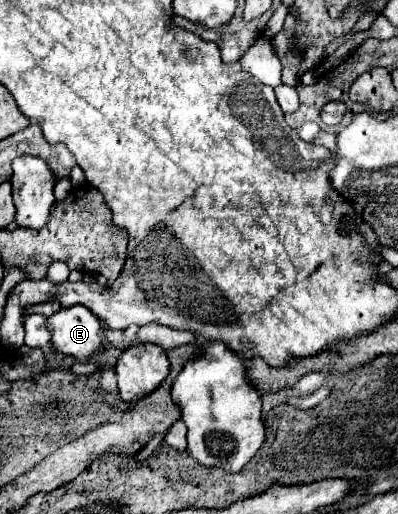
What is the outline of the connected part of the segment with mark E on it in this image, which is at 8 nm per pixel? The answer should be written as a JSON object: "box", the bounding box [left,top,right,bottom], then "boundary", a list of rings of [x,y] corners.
{"box":[46,306,102,360],"boundary":[[[84,306],[60,308],[46,318],[46,326],[52,332],[52,346],[60,354],[86,360],[102,346],[102,320]]]}

